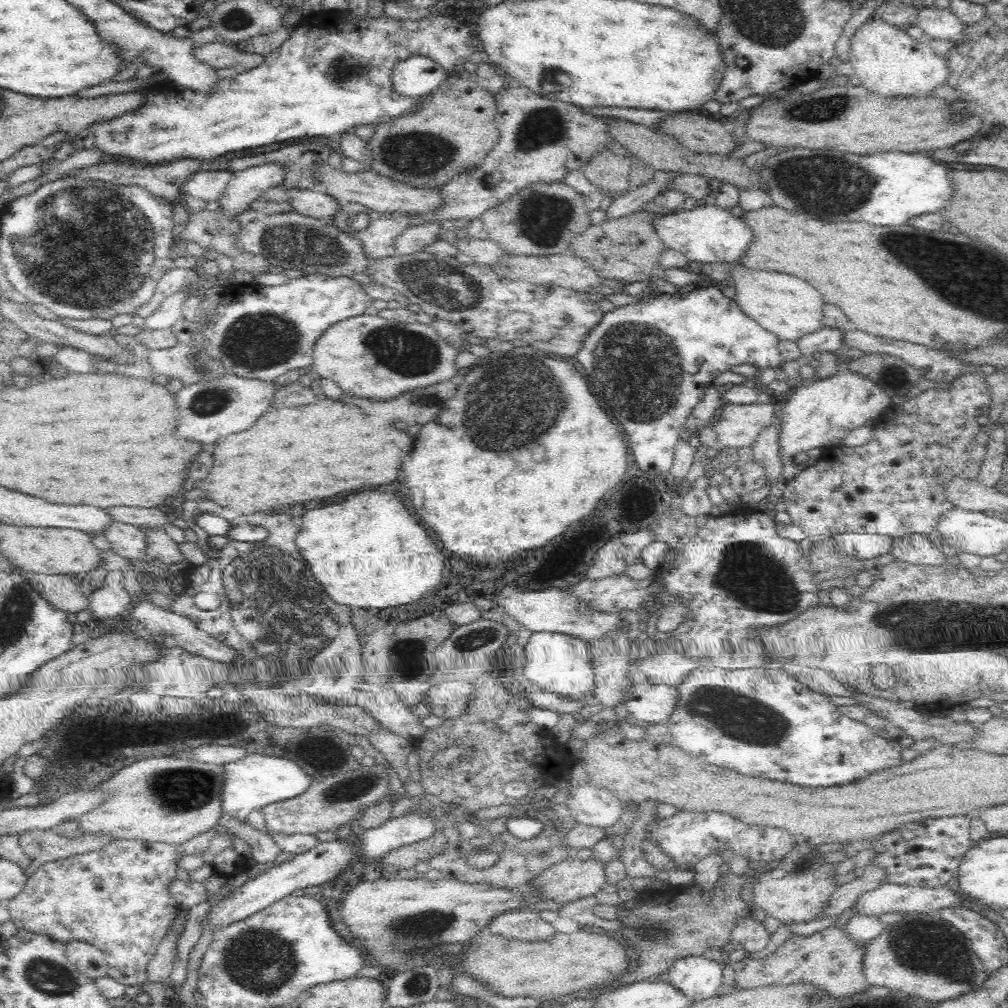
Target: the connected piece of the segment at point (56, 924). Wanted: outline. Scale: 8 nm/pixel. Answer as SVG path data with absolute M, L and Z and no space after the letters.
M213 827L211 830L184 842L182 845L172 845L160 843L150 843L141 842L140 840L118 840L111 841L105 847L98 849L96 852L90 852L84 855L75 855L66 859L61 859L60 861L48 862L47 864L42 864L35 872L27 879L25 882L25 888L20 892L12 901L8 902L6 905L9 911L10 920L20 929L25 928L30 932L35 932L36 934L47 934L48 936L53 936L56 940L59 940L63 944L72 942L72 940L80 940L82 942L88 942L93 944L96 948L99 948L106 957L106 961L109 967L107 976L110 976L113 980L116 980L119 984L124 986L138 986L148 982L147 967L155 955L156 949L162 939L167 935L166 931L172 925L172 918L176 916L179 911L178 904L173 900L170 892L167 890L169 888L170 880L176 879L176 869L177 862L179 862L179 856L184 857L185 855L202 855L208 845L217 836L217 828Z

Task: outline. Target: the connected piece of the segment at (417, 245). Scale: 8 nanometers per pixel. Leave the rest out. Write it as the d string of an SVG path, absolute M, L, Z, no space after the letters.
M437 222L412 225L405 228L404 232L400 232L394 238L394 255L409 255L422 251L424 246L438 240L438 236L443 230L440 228L440 223Z

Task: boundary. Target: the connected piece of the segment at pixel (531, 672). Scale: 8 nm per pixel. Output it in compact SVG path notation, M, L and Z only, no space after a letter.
M533 632L522 648L524 657L523 676L535 688L547 693L558 693L574 700L593 697L594 673L590 664L587 642L556 632Z

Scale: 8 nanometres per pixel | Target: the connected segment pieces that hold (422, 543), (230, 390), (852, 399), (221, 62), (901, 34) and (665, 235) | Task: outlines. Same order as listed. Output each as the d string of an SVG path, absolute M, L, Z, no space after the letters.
M368 490L342 504L308 510L295 545L336 604L394 608L418 600L442 580L442 552L394 492Z
M228 373L220 380L212 380L208 384L192 384L184 386L176 394L176 408L180 412L178 434L186 440L196 440L200 444L212 444L218 438L226 438L230 434L242 432L250 428L270 406L272 394L277 392L272 382L248 380Z
M852 372L837 373L826 380L794 388L779 400L778 414L782 421L778 428L778 455L782 466L792 462L798 453L813 448L824 452L826 448L842 445L851 430L870 424L870 420L874 422L890 404L889 396L882 389Z
M211 42L202 46L193 46L192 54L200 62L210 65L213 69L228 68L228 66L241 66L247 71L263 63L262 55L248 54L230 44Z
M870 18L850 39L849 62L861 85L879 96L923 96L948 78L946 61L924 40L914 39L905 27Z
M716 204L697 206L694 209L684 209L674 213L656 214L650 223L666 248L678 250L688 258L690 263L708 265L712 262L722 264L738 262L744 250L752 242L752 231L746 223Z

